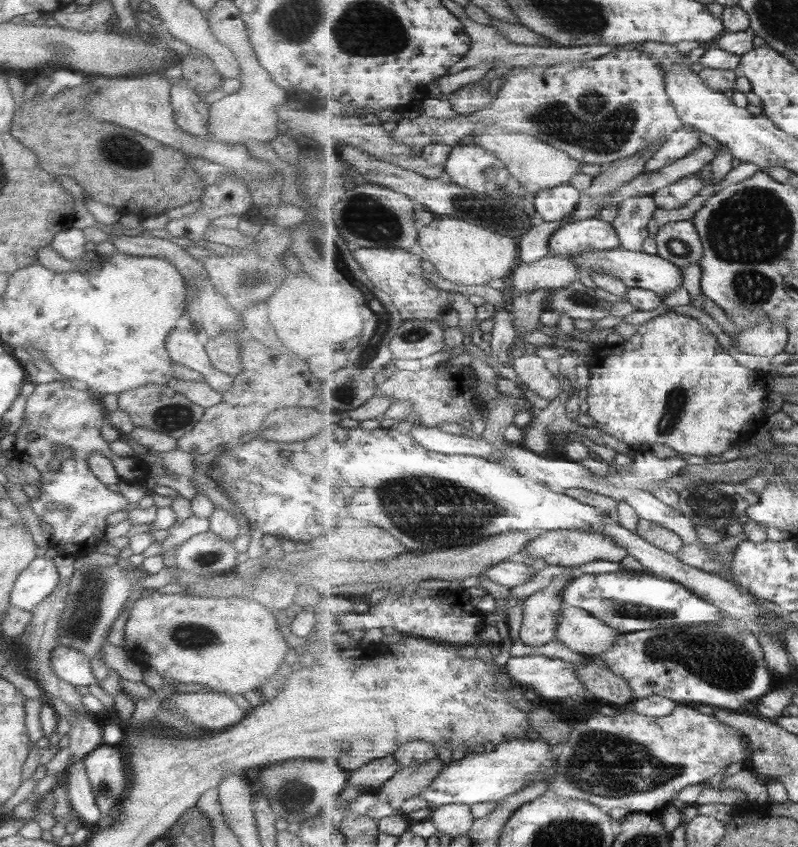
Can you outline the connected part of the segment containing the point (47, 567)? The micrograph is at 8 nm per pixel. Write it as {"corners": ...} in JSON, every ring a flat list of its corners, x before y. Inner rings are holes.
{"corners":[[35,556,18,572,8,596,8,604,30,612,56,587,58,580,53,561]]}

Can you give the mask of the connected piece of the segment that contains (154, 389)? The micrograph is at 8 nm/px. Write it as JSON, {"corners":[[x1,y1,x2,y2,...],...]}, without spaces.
{"corners":[[144,384,117,395,117,408,128,414,134,427,146,428,178,439,189,432,201,418,202,408,165,385]]}

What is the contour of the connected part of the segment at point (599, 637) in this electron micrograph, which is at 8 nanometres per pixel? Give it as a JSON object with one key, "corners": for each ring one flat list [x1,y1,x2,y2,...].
{"corners":[[565,606,558,618,556,639,571,651,590,658,599,657,616,646,622,634,613,625,585,609]]}

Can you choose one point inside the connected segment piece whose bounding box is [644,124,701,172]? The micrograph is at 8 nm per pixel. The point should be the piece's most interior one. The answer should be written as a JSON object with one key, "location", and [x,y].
{"location":[685,139]}

